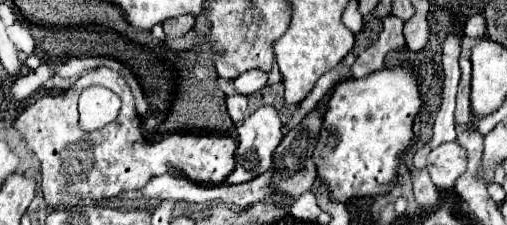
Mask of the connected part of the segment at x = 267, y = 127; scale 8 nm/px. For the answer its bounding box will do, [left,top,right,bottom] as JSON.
[225,106,283,184]

